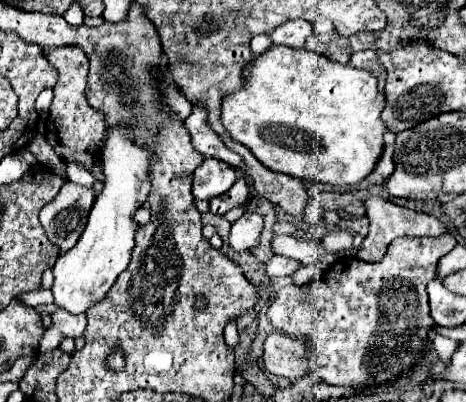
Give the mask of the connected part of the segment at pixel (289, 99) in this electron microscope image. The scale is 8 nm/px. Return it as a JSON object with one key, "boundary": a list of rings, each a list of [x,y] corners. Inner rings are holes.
{"boundary":[[[272,47],[268,49],[266,53],[262,53],[260,57],[256,57],[244,71],[244,77],[246,77],[246,85],[236,91],[236,93],[230,93],[224,97],[222,101],[222,123],[224,127],[228,129],[230,137],[242,145],[246,145],[254,155],[256,159],[266,165],[268,169],[272,171],[278,171],[278,173],[284,173],[284,175],[292,175],[296,179],[312,179],[312,181],[318,181],[318,183],[330,183],[330,185],[336,185],[336,187],[346,187],[346,185],[356,185],[360,183],[362,179],[366,179],[378,159],[382,157],[382,151],[384,151],[384,133],[388,131],[388,127],[384,125],[384,121],[380,119],[382,111],[384,111],[384,95],[378,91],[378,79],[368,73],[368,71],[362,71],[362,69],[356,69],[352,65],[340,65],[336,61],[330,61],[326,59],[324,55],[318,55],[318,53],[312,53],[312,51],[306,51],[306,49],[288,49],[288,47]]]}

